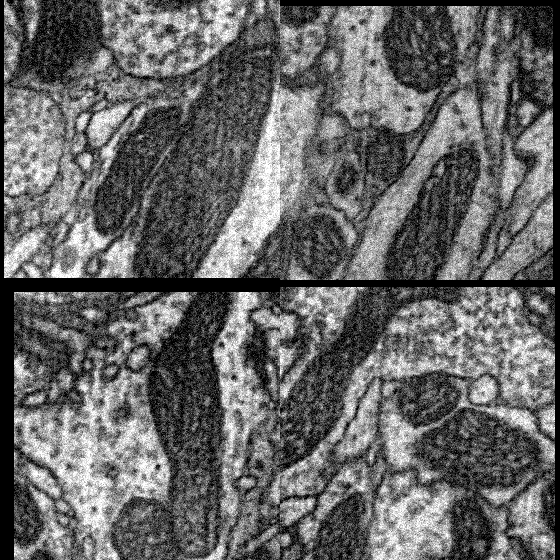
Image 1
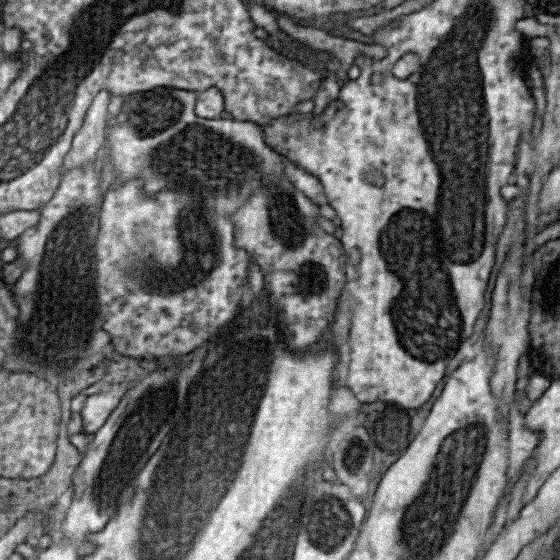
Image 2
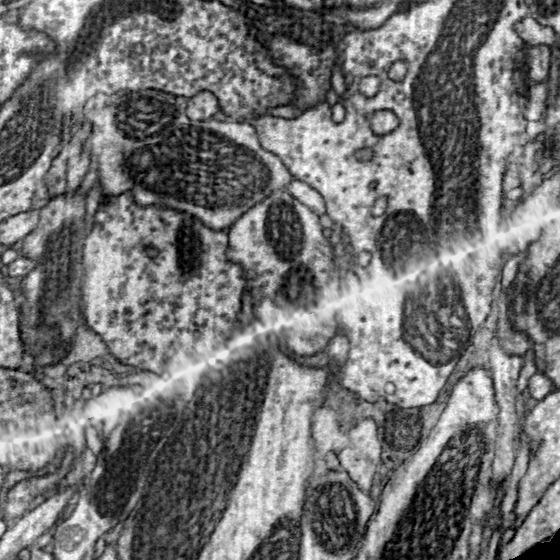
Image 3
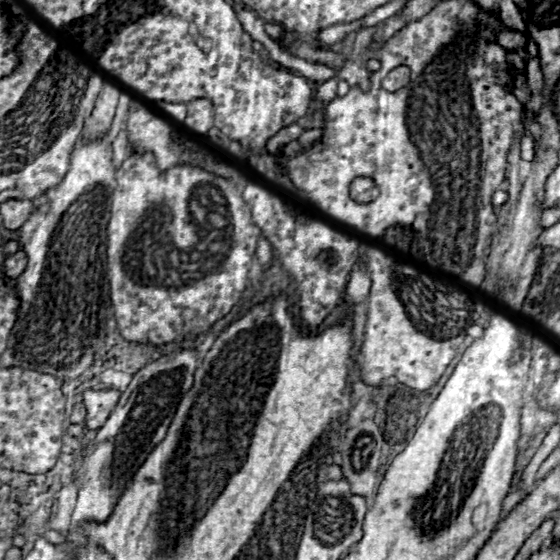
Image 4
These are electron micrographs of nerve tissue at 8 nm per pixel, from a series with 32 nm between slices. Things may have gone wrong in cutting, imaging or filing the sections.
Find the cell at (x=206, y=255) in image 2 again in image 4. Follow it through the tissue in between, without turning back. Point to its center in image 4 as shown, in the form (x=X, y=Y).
(x=181, y=254)

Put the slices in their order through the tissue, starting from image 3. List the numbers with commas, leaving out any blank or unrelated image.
3, 1, 2, 4

